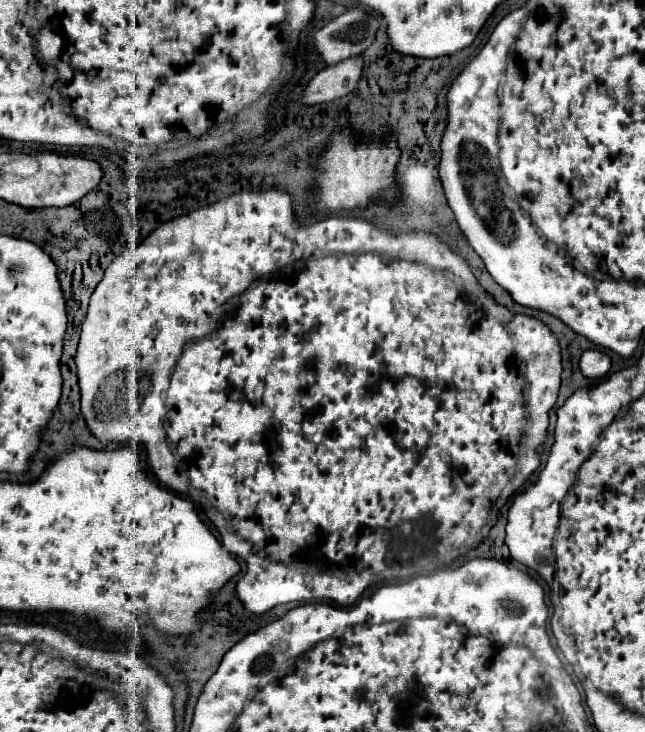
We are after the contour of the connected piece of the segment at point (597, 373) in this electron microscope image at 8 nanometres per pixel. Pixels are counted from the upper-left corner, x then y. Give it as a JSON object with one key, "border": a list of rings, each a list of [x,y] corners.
{"border":[[[587,350],[581,356],[581,372],[587,378],[603,378],[611,368],[611,358],[599,350]]]}

